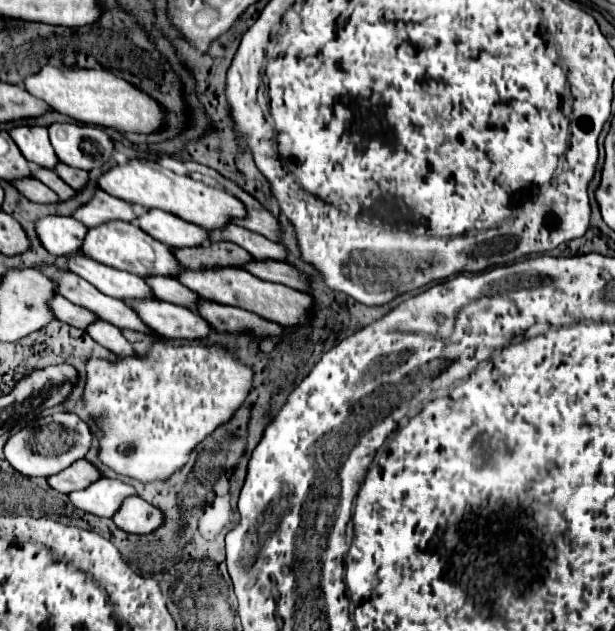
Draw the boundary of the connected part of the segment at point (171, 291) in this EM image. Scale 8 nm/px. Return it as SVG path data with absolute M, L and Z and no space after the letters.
M150 276L150 278L146 278L146 282L150 284L150 288L154 290L158 300L166 300L170 304L178 304L178 306L186 306L186 308L194 308L194 310L200 302L200 296L196 292L190 292L190 288L182 286L176 278Z

